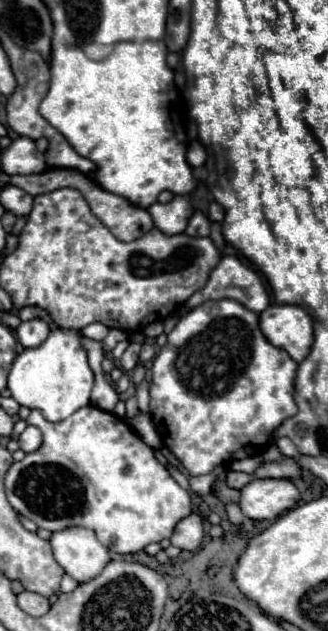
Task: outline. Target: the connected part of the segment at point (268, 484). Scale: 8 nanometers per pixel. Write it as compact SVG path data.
M255 479L239 493L243 515L259 521L277 519L299 501L299 491L289 479Z

